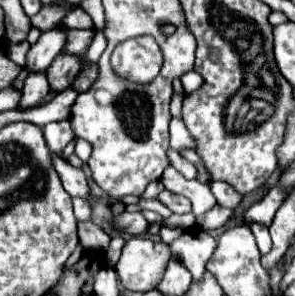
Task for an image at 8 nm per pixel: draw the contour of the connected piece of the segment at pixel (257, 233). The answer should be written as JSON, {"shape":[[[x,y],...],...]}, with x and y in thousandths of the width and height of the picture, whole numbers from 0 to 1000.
{"shape":[[[854,760],[847,767],[868,814],[875,814],[875,841],[888,861],[902,861],[915,841],[922,841],[922,807],[915,807],[915,787],[908,787],[908,767],[888,767],[888,760]]]}

